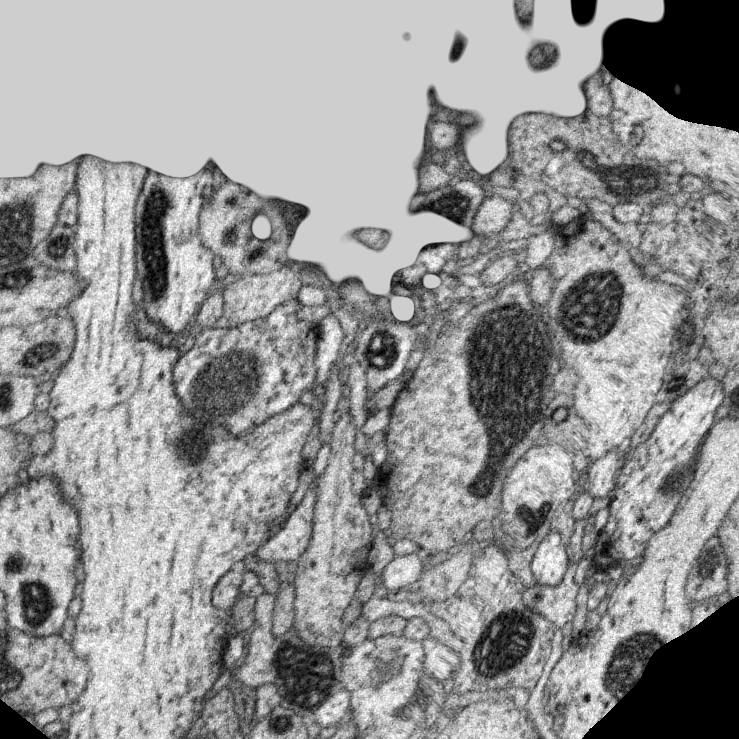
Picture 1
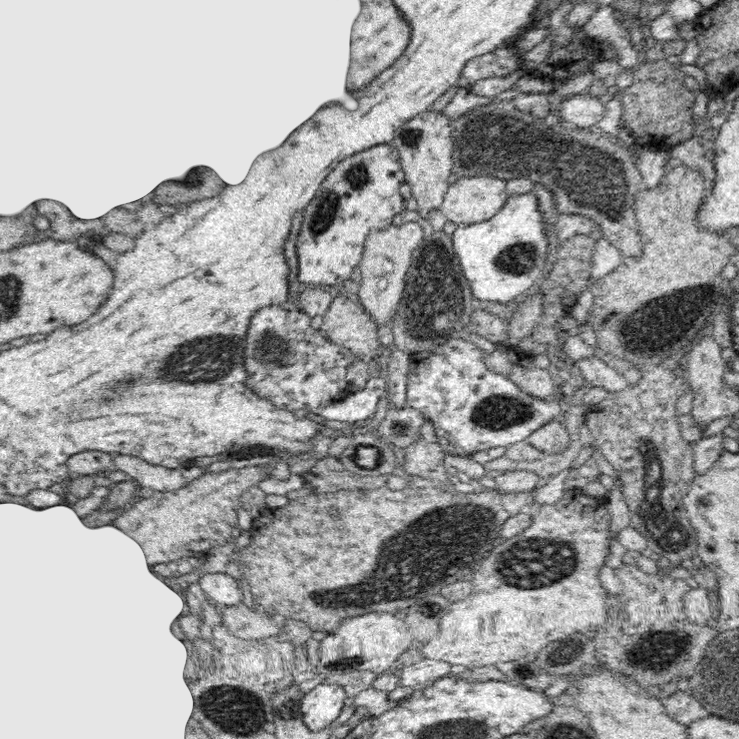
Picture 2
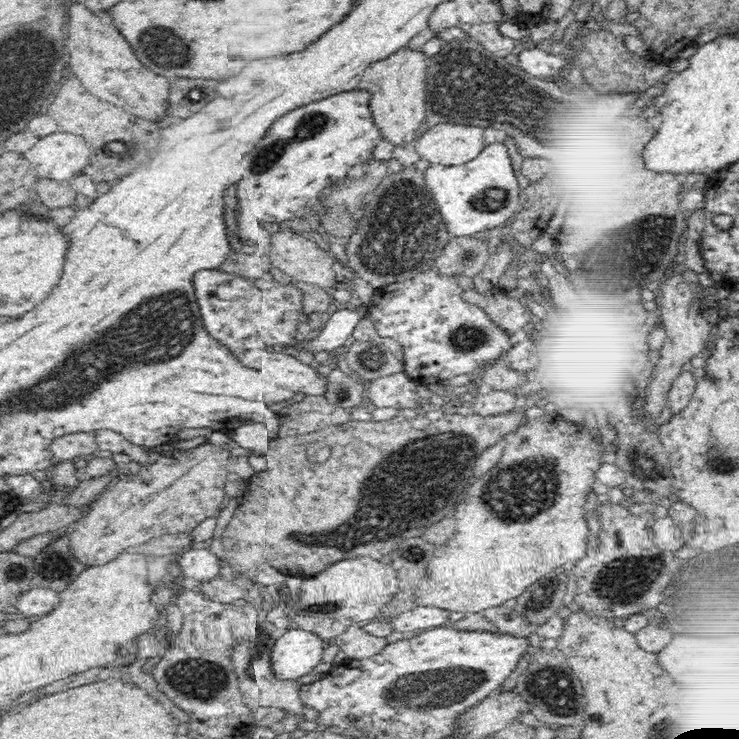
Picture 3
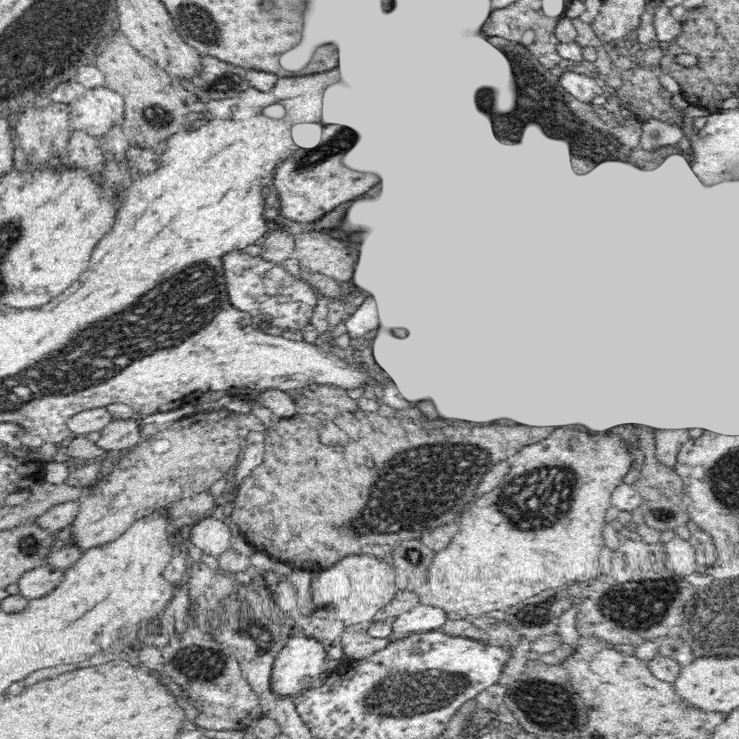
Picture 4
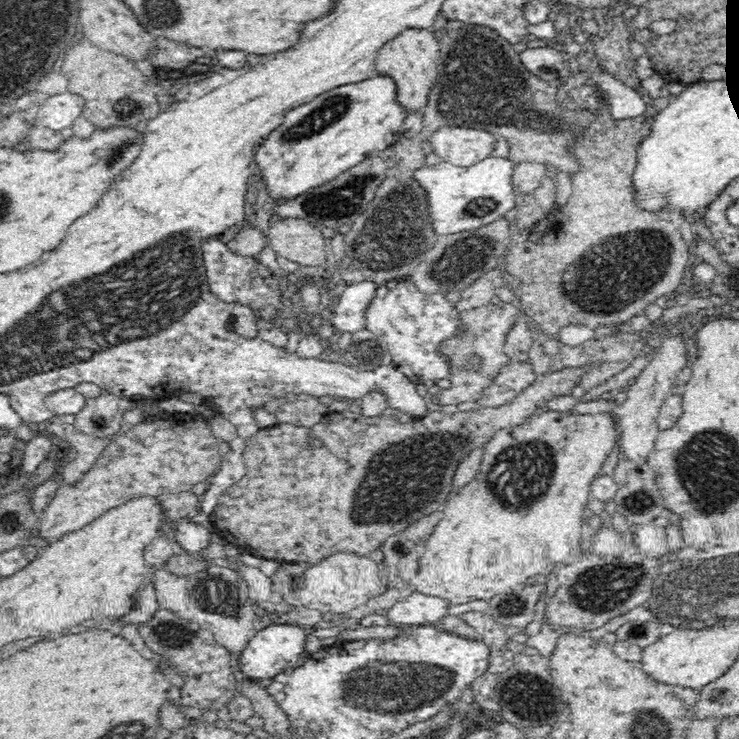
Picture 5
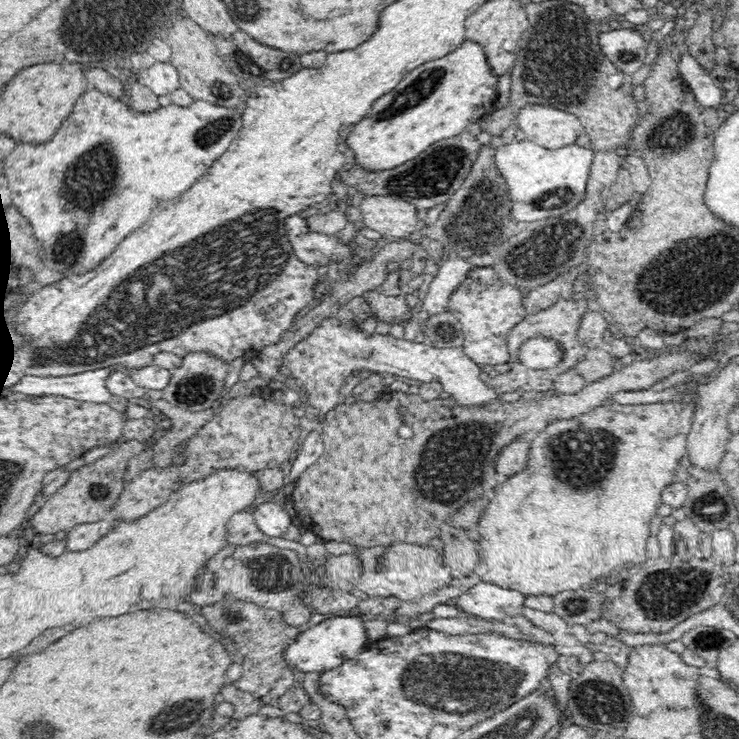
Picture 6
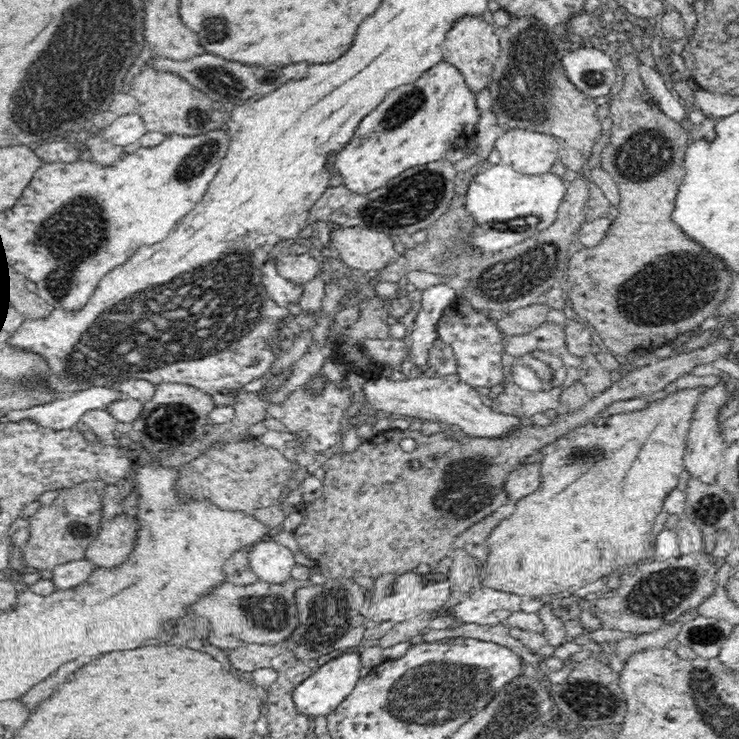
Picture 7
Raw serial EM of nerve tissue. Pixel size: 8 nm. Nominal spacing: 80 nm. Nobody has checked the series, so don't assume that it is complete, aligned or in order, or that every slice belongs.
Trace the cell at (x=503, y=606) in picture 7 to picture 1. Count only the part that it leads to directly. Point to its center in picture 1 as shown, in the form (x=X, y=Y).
(x=604, y=475)

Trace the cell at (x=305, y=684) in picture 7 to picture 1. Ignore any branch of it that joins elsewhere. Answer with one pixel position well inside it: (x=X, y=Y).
(x=550, y=563)

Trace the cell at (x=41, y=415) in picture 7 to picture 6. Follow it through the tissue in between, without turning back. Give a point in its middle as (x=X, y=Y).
(x=87, y=387)

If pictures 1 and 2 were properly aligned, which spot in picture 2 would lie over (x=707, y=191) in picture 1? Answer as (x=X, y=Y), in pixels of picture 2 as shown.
(x=707, y=587)

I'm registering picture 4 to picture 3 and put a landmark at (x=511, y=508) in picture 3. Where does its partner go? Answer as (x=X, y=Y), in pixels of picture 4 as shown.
(x=518, y=522)

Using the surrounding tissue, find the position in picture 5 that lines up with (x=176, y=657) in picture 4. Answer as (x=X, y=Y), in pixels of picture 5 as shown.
(x=153, y=631)

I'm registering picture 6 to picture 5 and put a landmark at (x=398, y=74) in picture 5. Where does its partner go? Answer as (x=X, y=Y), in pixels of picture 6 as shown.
(x=484, y=46)

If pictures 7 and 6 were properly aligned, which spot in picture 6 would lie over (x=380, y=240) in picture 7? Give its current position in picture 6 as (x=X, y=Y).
(x=404, y=209)

